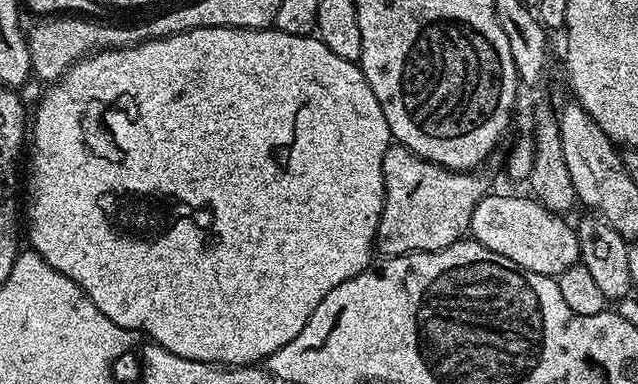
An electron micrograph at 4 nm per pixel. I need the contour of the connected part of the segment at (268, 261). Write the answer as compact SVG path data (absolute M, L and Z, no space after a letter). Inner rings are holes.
M198 28L179 32L176 36L160 36L157 40L144 40L142 44L130 44L127 48L104 48L93 52L89 56L78 60L72 68L67 69L61 80L54 81L51 88L43 96L39 109L33 112L33 123L29 128L30 141L29 156L31 152L31 173L25 176L25 240L29 243L30 251L35 252L53 270L73 278L81 290L109 318L109 322L117 322L117 326L127 328L130 332L147 335L148 341L161 345L165 350L177 354L181 358L189 358L193 362L205 362L220 366L255 366L266 361L268 356L281 350L309 322L309 314L317 310L321 298L329 294L341 282L361 274L372 263L371 252L376 243L376 232L383 209L383 163L385 162L385 150L391 147L393 141L389 122L385 122L385 114L381 111L381 102L377 102L377 94L369 86L362 68L354 60L337 58L329 46L325 46L314 35L294 36L278 30L264 30L261 28Z

